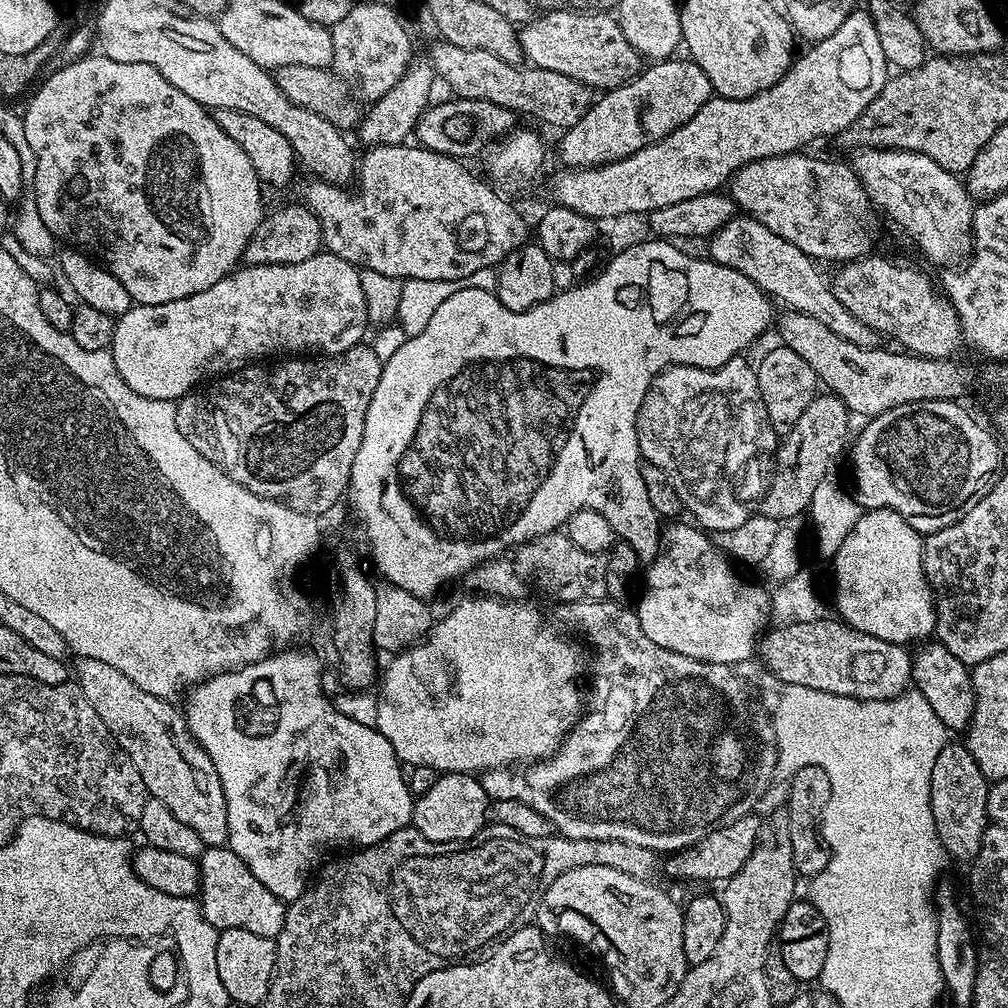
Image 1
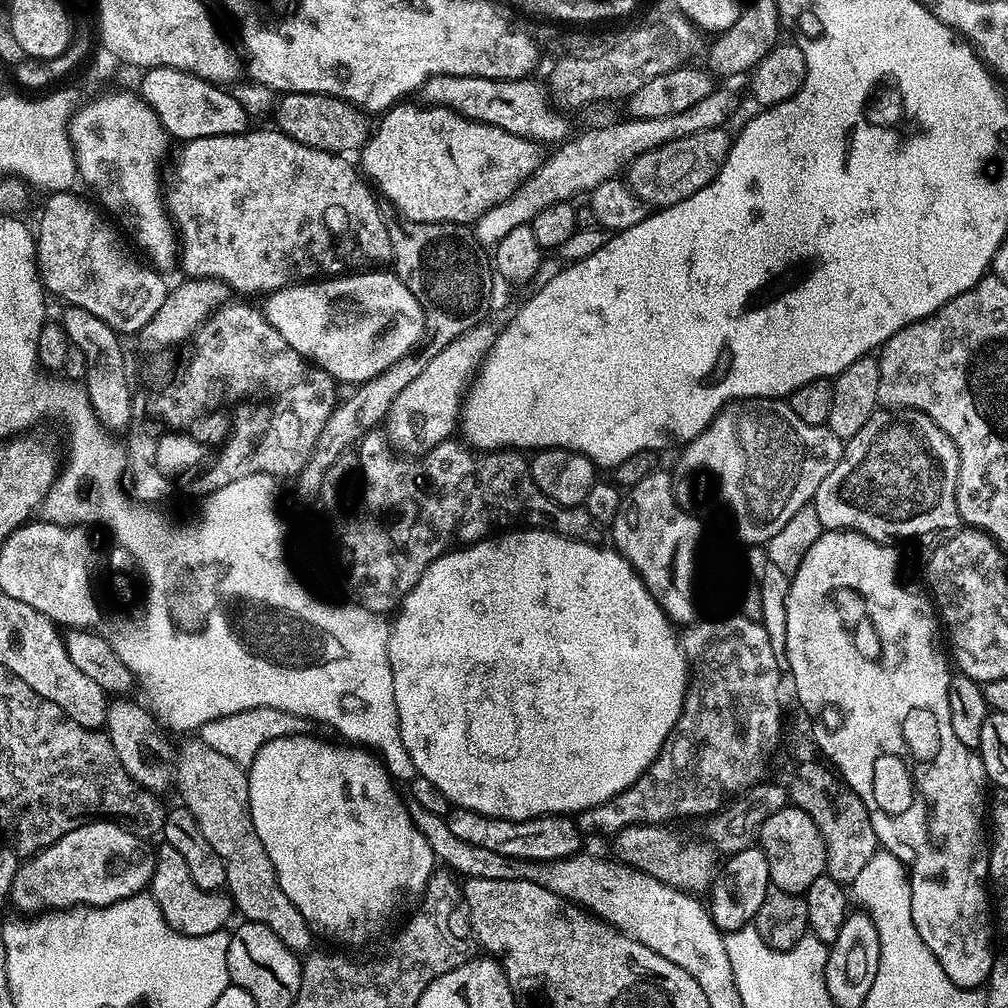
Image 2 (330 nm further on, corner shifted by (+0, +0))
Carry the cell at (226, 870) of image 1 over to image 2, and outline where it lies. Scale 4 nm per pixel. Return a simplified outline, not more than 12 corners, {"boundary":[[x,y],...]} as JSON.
{"boundary":[[161,843],[150,894],[184,936],[221,931],[234,905],[194,886],[182,854]]}

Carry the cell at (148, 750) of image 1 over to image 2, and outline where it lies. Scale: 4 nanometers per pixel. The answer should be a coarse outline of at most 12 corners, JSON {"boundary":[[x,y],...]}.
{"boundary":[[200,738],[174,788],[224,859],[245,921],[307,953],[314,933],[254,830],[247,771]]}

